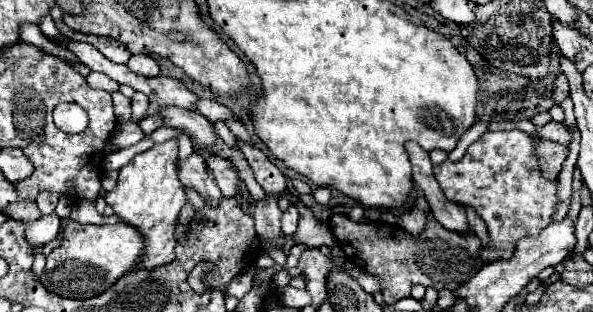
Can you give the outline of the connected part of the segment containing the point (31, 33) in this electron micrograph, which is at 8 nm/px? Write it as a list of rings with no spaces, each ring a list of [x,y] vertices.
[[[22,23],[20,25],[20,39],[26,43],[32,44],[45,53],[56,55],[69,62],[80,62],[79,59],[69,50],[61,48],[56,43],[51,42],[42,32],[38,25],[33,23]]]

